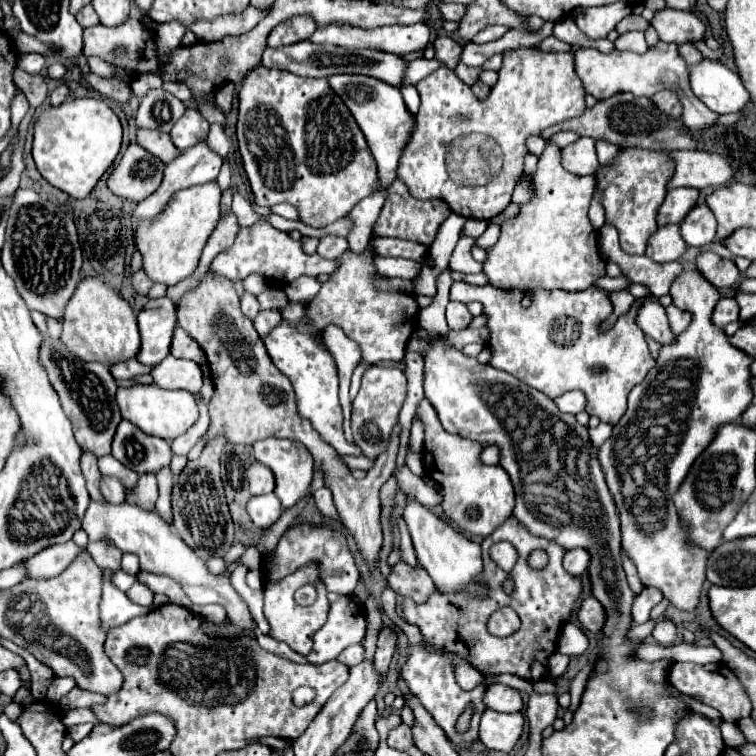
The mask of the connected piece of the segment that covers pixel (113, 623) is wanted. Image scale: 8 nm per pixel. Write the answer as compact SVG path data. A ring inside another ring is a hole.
M104 569L104 587L102 587L102 603L100 603L100 617L102 617L102 627L118 627L124 625L126 621L150 613L150 607L140 607L134 605L120 589L116 589L110 583L112 571Z

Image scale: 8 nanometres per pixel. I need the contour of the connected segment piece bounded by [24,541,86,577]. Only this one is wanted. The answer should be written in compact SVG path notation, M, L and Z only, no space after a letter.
M74 541L52 545L50 549L30 557L30 561L24 561L28 567L28 577L56 577L84 551L86 549L78 547Z

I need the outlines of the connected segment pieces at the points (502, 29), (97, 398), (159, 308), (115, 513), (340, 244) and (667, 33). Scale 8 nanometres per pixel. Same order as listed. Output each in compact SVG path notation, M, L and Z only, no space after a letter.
M491 25L475 35L472 41L478 44L494 41L502 37L506 31L508 31L508 28L505 26Z
M44 339L38 353L40 365L46 369L48 379L54 387L54 391L60 397L62 409L66 417L72 421L74 437L82 449L90 449L96 457L102 457L110 453L110 443L114 437L114 431L120 423L120 409L116 405L116 379L112 377L108 365L102 363L84 363L74 353L66 349L66 345L60 339Z
M168 297L148 301L138 313L138 327L142 335L142 349L138 361L144 365L158 365L168 353L176 329L176 305Z
M90 501L86 515L84 515L84 521L82 521L82 527L88 533L90 541L100 541L102 537L108 537L114 541L114 545L120 551L136 553L140 557L140 569L146 569L150 573L170 575L172 579L176 579L182 585L188 599L192 601L192 605L220 603L226 607L228 619L234 625L254 631L256 623L254 623L246 603L240 599L240 595L230 585L230 579L212 575L206 569L206 565L202 563L202 559L196 557L196 553L174 533L174 529L156 511L146 513L138 505L132 505L126 501L120 505L114 505L108 501Z
M328 235L328 237L320 239L318 255L326 257L326 259L336 259L340 253L346 253L346 249L348 249L348 241L344 237Z
M662 9L652 19L652 27L656 29L660 41L666 43L696 43L704 41L706 25L692 11L674 11Z

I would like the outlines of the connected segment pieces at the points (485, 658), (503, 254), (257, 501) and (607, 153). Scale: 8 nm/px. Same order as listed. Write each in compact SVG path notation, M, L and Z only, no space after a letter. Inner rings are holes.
M510 517L502 527L498 527L490 537L482 541L482 559L484 559L484 569L480 573L480 581L486 585L488 595L486 597L470 597L466 593L442 593L440 589L434 589L434 593L428 597L426 603L416 605L410 597L404 597L402 603L402 613L408 623L414 623L422 637L424 645L408 645L408 659L402 665L402 677L408 681L412 693L418 695L422 705L430 711L434 721L444 729L446 737L460 749L470 749L470 745L478 739L478 723L480 715L486 711L486 705L482 701L486 687L492 683L492 677L498 677L500 673L512 673L518 675L526 681L542 681L548 675L548 659L556 651L558 637L562 627L568 623L572 607L582 593L582 581L562 567L562 557L566 549L554 541L548 541L544 537L532 535L516 517ZM498 541L510 541L516 551L518 551L518 561L514 569L510 571L510 577L514 579L514 593L506 595L502 589L504 579L508 573L504 573L492 559L490 559L490 547ZM534 549L544 549L550 557L550 563L542 571L532 571L528 567L528 555ZM500 607L510 607L518 613L522 625L516 633L510 637L494 637L488 633L486 623L488 617L498 611ZM448 655L456 655L464 659L470 667L478 669L484 679L478 687L472 691L462 691L456 683L454 675L454 665ZM430 697L432 699L426 699ZM430 701L430 703L428 703ZM468 703L474 703L476 713L472 717L468 733L456 733L454 725L456 719L462 715L464 707Z
M546 139L544 155L534 175L534 199L520 205L520 215L502 225L500 239L488 249L484 273L498 289L566 289L582 291L604 275L604 259L598 253L598 237L588 221L594 179L580 177L562 167L560 147Z
M274 493L252 497L248 503L248 513L250 513L250 519L254 521L256 527L266 529L280 519L282 503L278 501L278 497Z
M596 141L596 151L598 151L600 165L608 165L618 155L618 147L608 143L608 141Z

